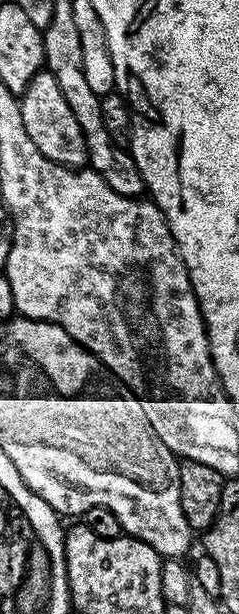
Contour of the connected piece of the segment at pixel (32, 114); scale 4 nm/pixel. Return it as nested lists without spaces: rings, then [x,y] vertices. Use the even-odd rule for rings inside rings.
[[[48,71],[37,72],[28,82],[20,97],[24,130],[28,130],[28,138],[36,142],[36,150],[44,154],[44,158],[52,158],[52,162],[62,164],[66,168],[81,169],[87,163],[84,134],[80,134],[80,125],[76,122],[71,108],[56,78]]]

